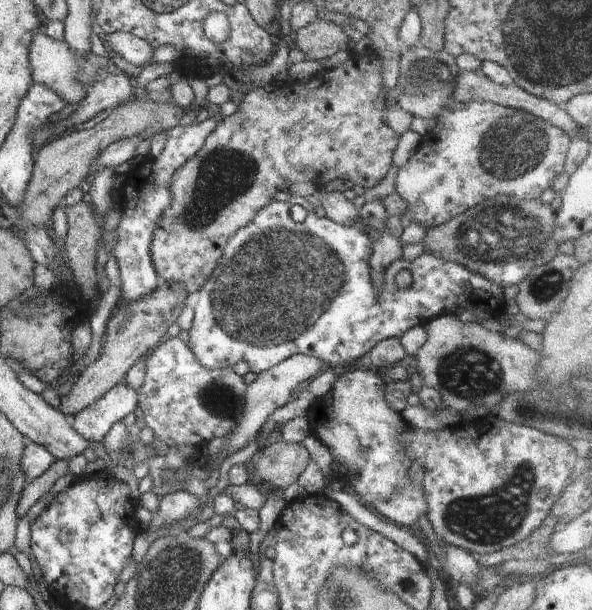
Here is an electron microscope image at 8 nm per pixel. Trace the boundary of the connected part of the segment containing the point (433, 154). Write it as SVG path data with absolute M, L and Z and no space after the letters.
M471 101L467 103L453 103L448 107L441 109L437 115L437 124L430 133L424 134L419 140L418 149L413 153L413 156L408 159L405 165L399 167L395 178L395 192L406 201L406 213L400 215L400 220L403 226L407 225L424 225L424 227L437 227L440 224L446 223L454 219L457 215L464 213L466 209L480 203L483 199L489 197L518 197L518 199L537 199L542 193L552 188L552 184L564 172L564 162L569 146L569 137L564 133L563 129L550 125L547 121L542 121L539 117L534 117L531 113L526 113L522 109L514 109L496 105L492 102L477 102Z

